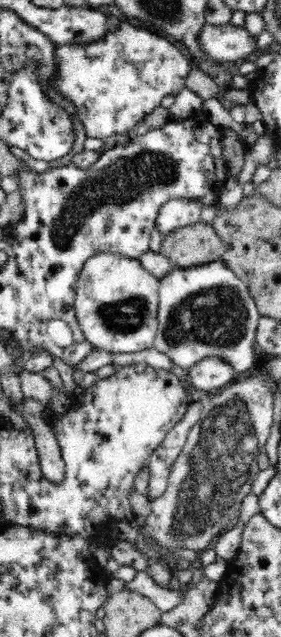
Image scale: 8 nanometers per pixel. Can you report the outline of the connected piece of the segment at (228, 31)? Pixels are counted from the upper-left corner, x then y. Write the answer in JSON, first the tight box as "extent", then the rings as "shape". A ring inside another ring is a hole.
{"extent":[197,23,257,62],"shape":[[[203,23],[197,43],[204,56],[210,60],[222,62],[238,62],[257,51],[257,39],[251,39],[247,35],[244,26],[212,25]]]}

